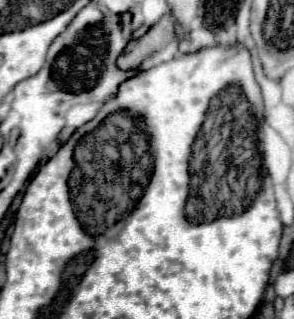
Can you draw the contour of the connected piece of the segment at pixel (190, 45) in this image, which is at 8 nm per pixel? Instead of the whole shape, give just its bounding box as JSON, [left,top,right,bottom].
[180,28,214,54]

